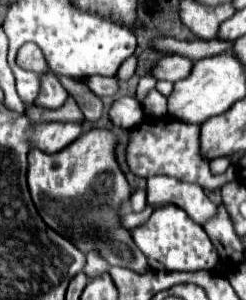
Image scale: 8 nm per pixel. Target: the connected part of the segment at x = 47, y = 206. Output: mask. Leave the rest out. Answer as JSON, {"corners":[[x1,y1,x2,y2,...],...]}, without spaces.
{"corners":[[90,129,60,153,48,155,32,149,28,155,30,195,40,217,62,237,70,239,82,253,96,251,110,265,146,273,148,261,144,253,136,247,130,231,120,223,132,189,116,163,114,147,116,137,112,131]]}

